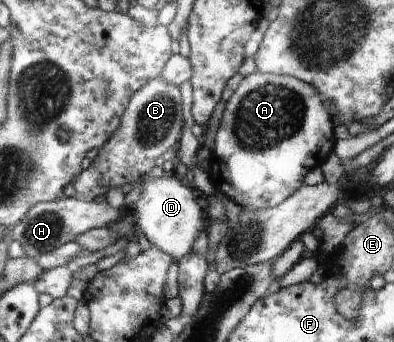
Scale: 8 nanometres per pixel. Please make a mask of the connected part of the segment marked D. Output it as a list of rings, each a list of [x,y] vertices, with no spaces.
[[[175,173],[165,174],[163,177],[151,178],[143,185],[141,197],[129,209],[135,216],[135,225],[145,234],[145,237],[156,249],[162,250],[177,261],[190,253],[195,237],[199,235],[203,226],[203,211],[195,201],[193,193],[177,183]]]

